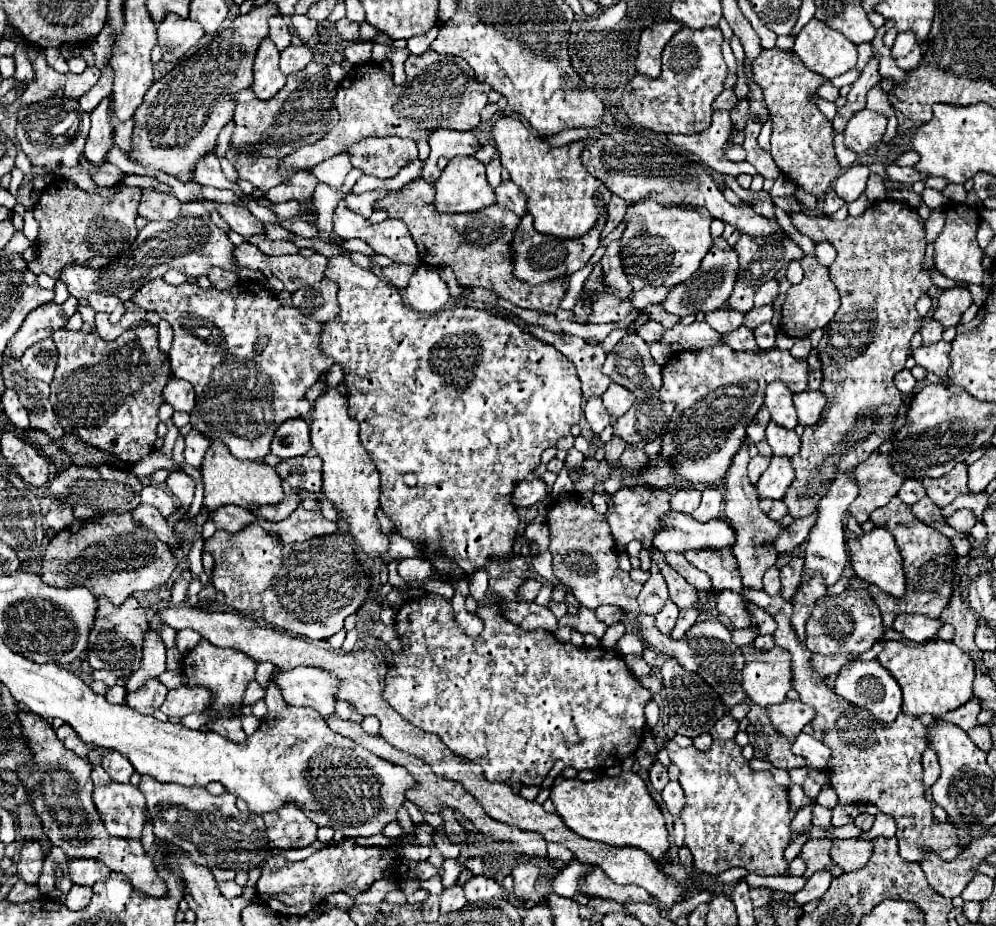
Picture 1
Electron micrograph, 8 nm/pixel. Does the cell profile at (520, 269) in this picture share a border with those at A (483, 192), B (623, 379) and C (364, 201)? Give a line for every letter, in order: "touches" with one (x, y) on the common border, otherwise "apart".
A: apart
B: apart
C: apart

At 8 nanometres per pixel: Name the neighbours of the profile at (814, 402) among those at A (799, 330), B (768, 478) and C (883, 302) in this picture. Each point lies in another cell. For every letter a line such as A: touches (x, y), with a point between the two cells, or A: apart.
A: apart
B: apart
C: touches (823, 408)

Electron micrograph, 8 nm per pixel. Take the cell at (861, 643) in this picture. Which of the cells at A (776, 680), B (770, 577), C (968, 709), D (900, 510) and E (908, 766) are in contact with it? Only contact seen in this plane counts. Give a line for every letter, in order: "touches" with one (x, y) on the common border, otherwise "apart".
A: apart
B: apart
C: apart
D: touches (881, 617)
E: touches (808, 647)

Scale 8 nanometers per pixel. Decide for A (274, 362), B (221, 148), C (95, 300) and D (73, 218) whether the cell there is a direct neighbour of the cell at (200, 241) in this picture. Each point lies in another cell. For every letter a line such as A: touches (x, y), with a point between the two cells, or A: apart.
A: touches (143, 285)
B: apart
C: touches (106, 293)
D: touches (100, 267)

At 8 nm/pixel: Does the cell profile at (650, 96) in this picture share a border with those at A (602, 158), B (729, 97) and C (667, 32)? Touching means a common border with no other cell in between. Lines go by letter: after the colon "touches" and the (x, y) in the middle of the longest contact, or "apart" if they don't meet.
A: touches (648, 129)
B: touches (715, 100)
C: touches (660, 59)

